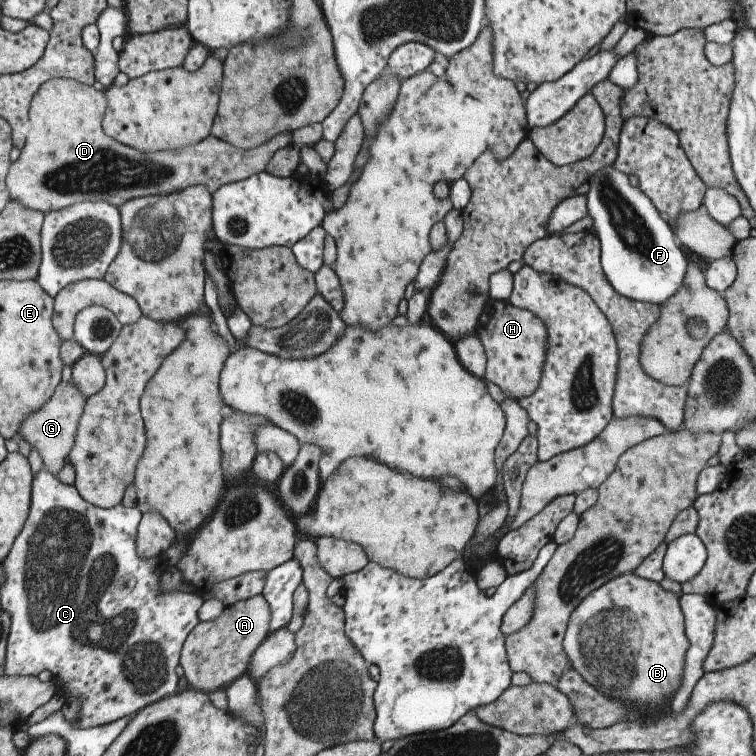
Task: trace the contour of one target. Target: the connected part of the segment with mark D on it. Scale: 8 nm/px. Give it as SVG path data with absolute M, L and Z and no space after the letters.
M52 78L36 91L29 106L30 130L20 156L7 172L7 184L12 199L40 212L66 208L76 202L106 201L116 208L141 196L169 195L194 185L202 185L209 193L222 185L258 174L266 168L271 156L281 148L292 145L292 134L278 133L264 144L241 149L210 133L204 140L178 150L144 152L114 140L102 128L107 100L104 91L79 83L76 79Z

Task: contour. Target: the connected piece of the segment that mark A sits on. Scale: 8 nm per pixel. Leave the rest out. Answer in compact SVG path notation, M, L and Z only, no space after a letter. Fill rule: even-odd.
M256 595L225 607L211 621L200 621L184 641L179 658L188 686L211 693L248 672L254 651L268 636L270 617L270 605L263 595Z

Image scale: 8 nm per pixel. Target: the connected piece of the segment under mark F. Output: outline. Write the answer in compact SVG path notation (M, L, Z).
M614 165L599 168L588 180L587 215L592 218L591 230L597 235L601 244L601 267L608 282L619 295L630 300L654 303L658 306L682 286L687 271L687 260L676 241L674 230L666 218L658 212L654 203L636 186L628 181L625 172L614 168Z

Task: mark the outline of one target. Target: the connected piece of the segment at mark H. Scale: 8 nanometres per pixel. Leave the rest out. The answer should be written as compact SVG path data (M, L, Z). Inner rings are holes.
M490 302L494 313L488 316L486 324L478 325L475 330L487 356L483 379L494 382L510 399L530 396L541 379L547 349L546 325L532 311L509 302Z

